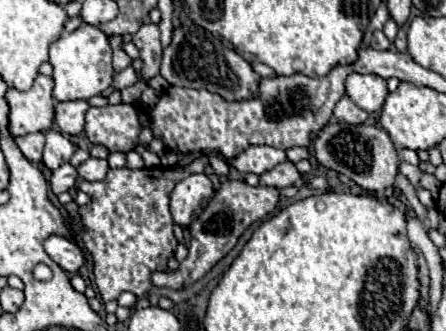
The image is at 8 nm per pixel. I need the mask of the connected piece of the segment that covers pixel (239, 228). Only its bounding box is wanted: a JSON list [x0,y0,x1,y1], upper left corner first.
[152,182,278,288]

